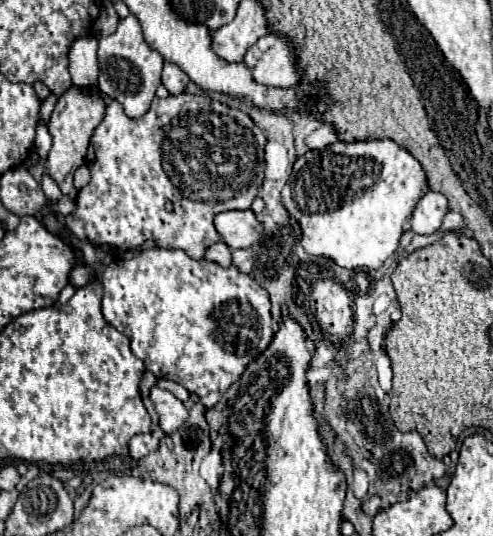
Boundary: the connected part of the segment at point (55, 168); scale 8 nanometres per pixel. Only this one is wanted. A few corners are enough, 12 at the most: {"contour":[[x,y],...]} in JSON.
{"contour":[[70,87],[48,131],[46,173],[74,199],[74,171],[102,121],[102,93]]}

